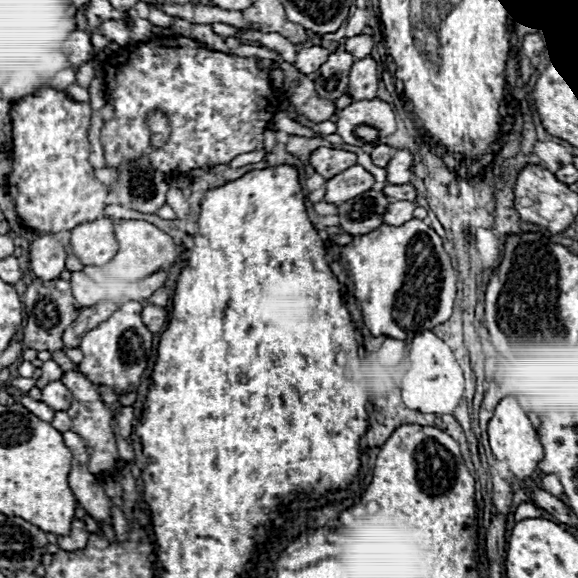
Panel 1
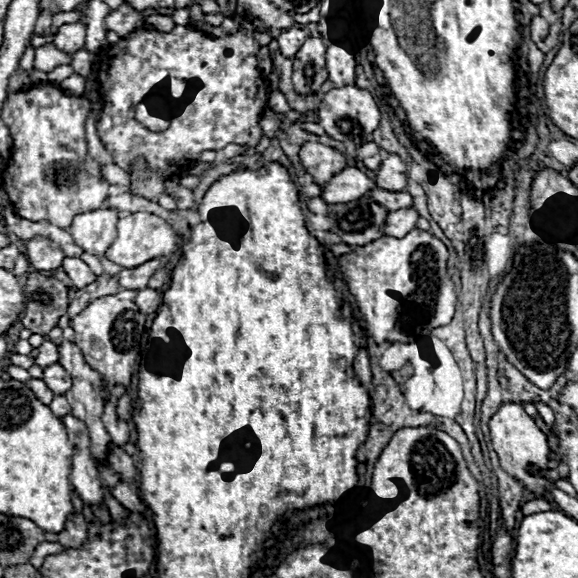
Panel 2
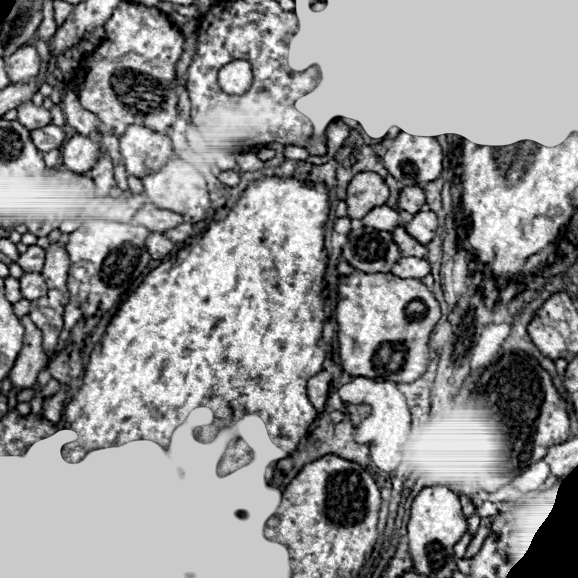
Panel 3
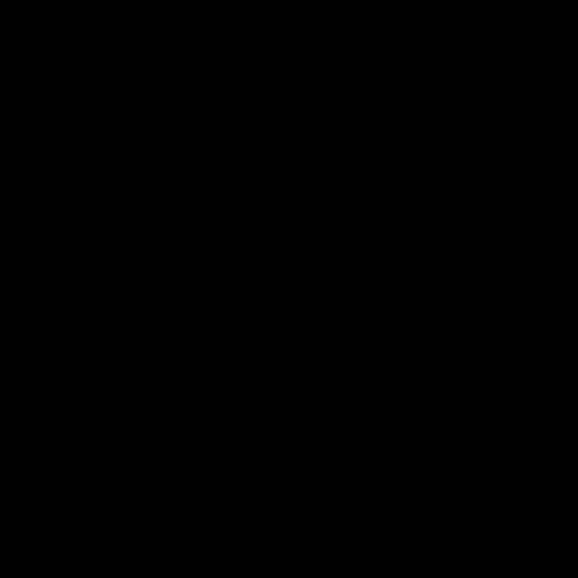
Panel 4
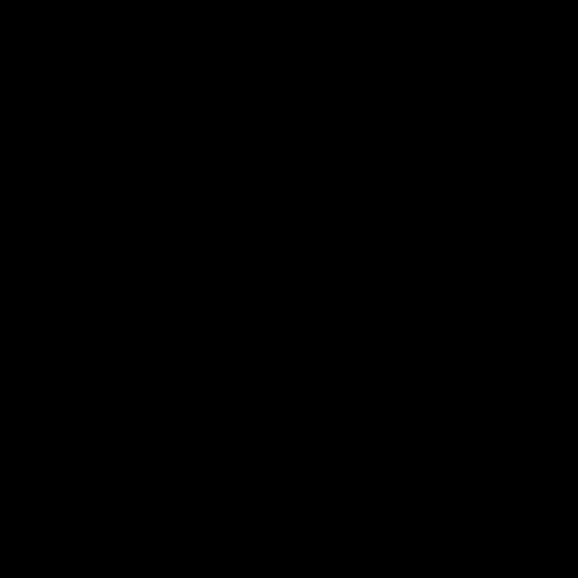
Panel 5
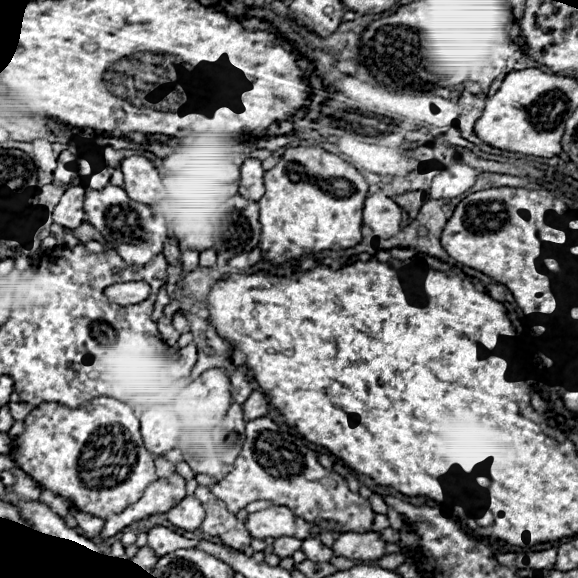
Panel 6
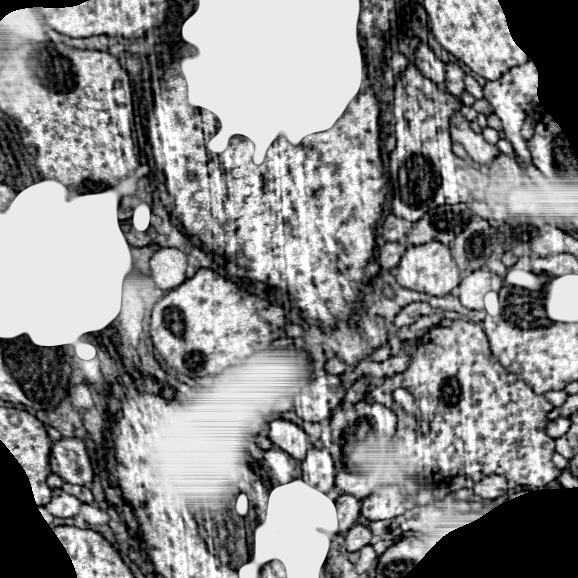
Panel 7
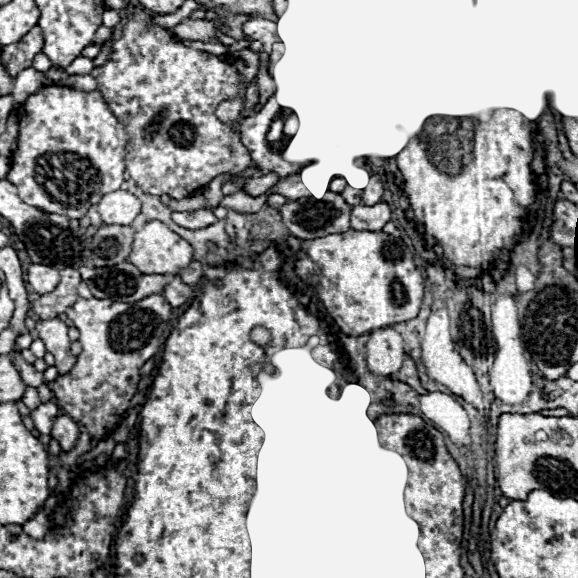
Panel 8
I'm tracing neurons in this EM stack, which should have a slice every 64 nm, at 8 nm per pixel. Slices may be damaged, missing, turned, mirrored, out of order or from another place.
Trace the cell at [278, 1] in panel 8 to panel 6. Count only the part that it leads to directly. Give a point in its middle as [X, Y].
[5, 178]

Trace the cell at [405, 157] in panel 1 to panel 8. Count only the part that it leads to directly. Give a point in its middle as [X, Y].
[373, 185]

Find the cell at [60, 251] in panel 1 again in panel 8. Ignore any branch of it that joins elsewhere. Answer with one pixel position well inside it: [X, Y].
[43, 279]

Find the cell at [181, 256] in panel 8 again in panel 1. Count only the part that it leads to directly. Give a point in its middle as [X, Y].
[143, 250]

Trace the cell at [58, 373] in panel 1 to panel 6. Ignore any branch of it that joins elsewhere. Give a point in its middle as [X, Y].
[284, 546]

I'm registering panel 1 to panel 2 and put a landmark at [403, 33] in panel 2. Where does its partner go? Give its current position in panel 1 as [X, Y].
[419, 49]

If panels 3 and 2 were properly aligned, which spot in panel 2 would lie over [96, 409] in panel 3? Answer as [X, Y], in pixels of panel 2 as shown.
[169, 479]

